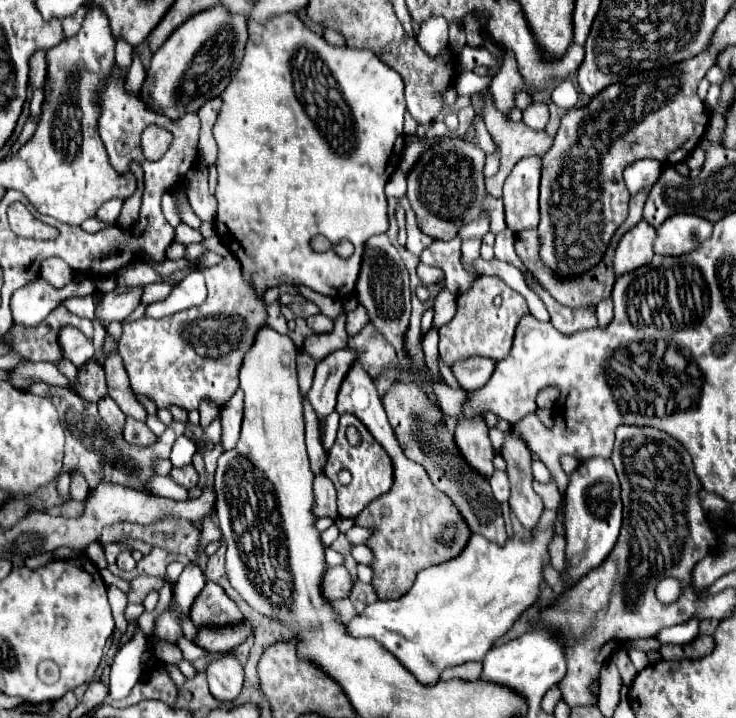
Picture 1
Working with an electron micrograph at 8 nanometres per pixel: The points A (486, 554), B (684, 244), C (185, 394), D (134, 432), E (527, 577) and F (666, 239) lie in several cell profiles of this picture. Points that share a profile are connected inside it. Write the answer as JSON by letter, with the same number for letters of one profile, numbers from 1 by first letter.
{"A":1,"B":2,"C":3,"D":4,"E":1,"F":2}

